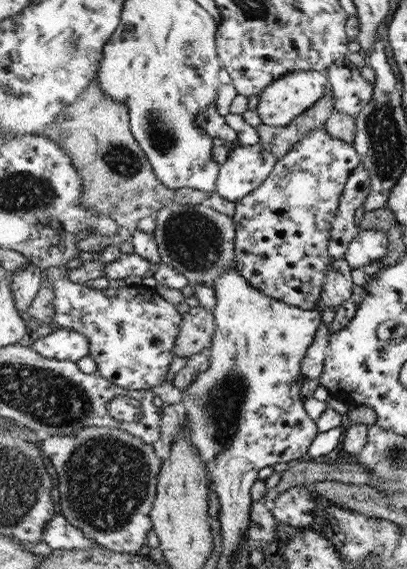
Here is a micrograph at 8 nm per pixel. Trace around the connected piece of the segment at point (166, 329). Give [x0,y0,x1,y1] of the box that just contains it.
[46,266,185,392]

